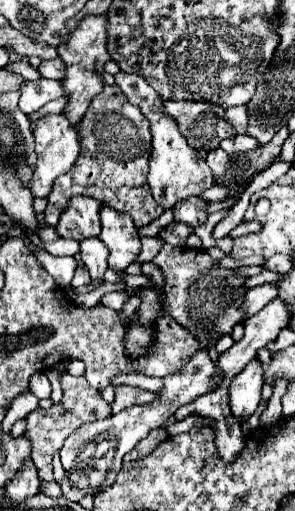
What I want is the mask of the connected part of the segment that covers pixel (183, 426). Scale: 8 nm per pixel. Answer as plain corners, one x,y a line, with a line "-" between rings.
195,413
187,416
181,421
177,421
170,425
167,429
170,435
177,435
190,431
190,429
197,423
201,422
204,426
211,426
211,421

